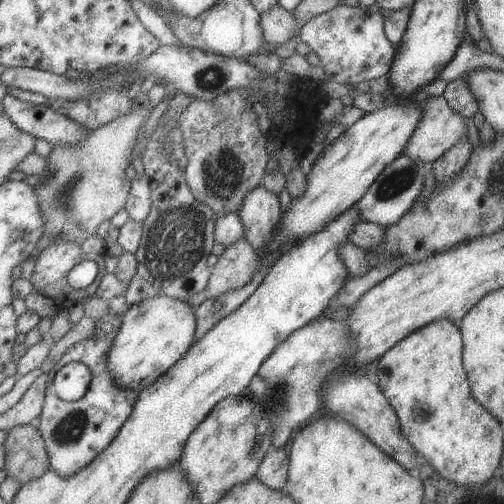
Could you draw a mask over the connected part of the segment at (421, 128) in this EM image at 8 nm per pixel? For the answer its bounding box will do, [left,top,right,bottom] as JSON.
[402,95,467,163]

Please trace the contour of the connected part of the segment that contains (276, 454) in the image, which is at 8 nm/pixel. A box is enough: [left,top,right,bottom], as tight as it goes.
[255,447,288,490]

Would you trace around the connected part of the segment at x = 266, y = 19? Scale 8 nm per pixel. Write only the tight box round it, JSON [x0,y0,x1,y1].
[259,5,299,44]

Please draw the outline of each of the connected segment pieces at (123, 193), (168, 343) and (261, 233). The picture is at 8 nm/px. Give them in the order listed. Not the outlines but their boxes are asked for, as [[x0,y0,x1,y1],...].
[[31,92,151,249],[106,295,196,394],[236,184,280,252]]

